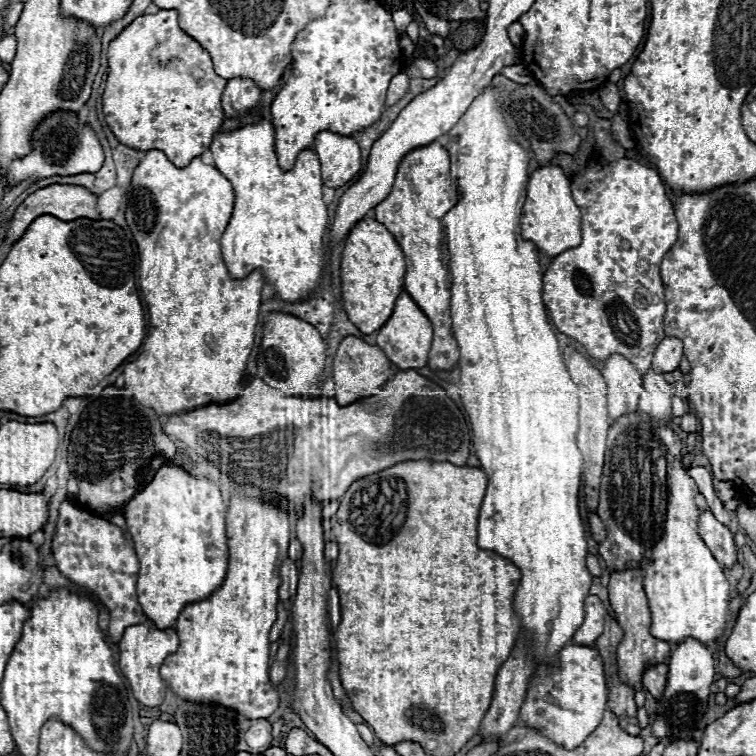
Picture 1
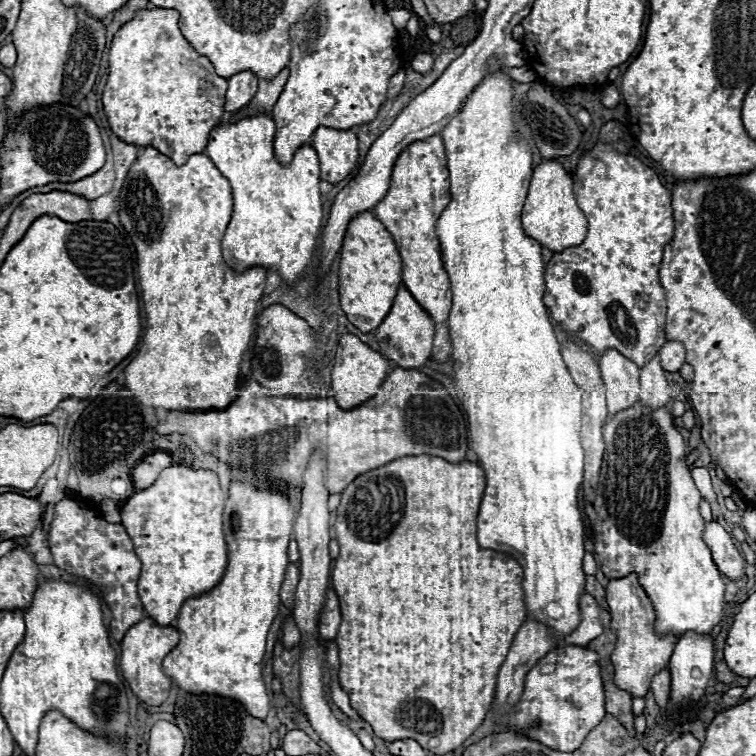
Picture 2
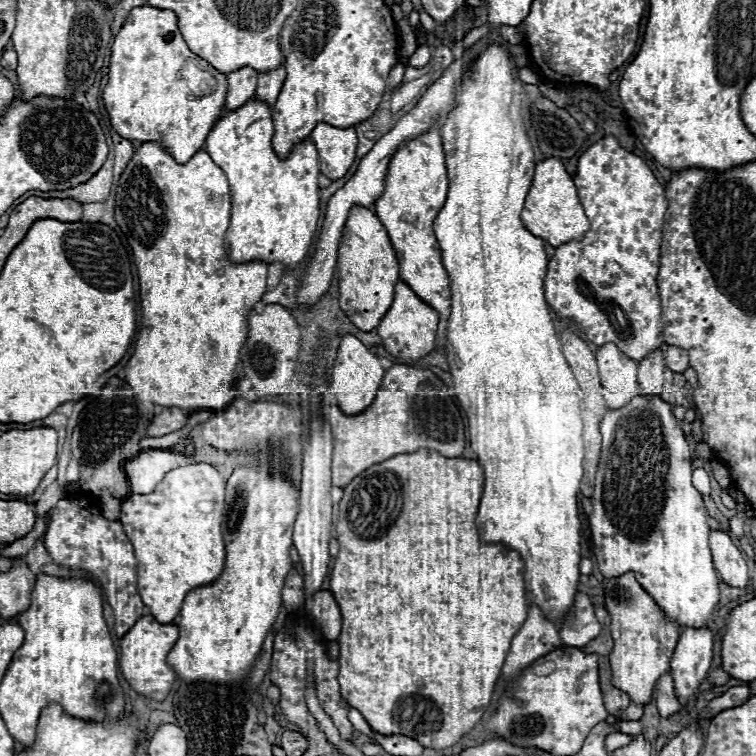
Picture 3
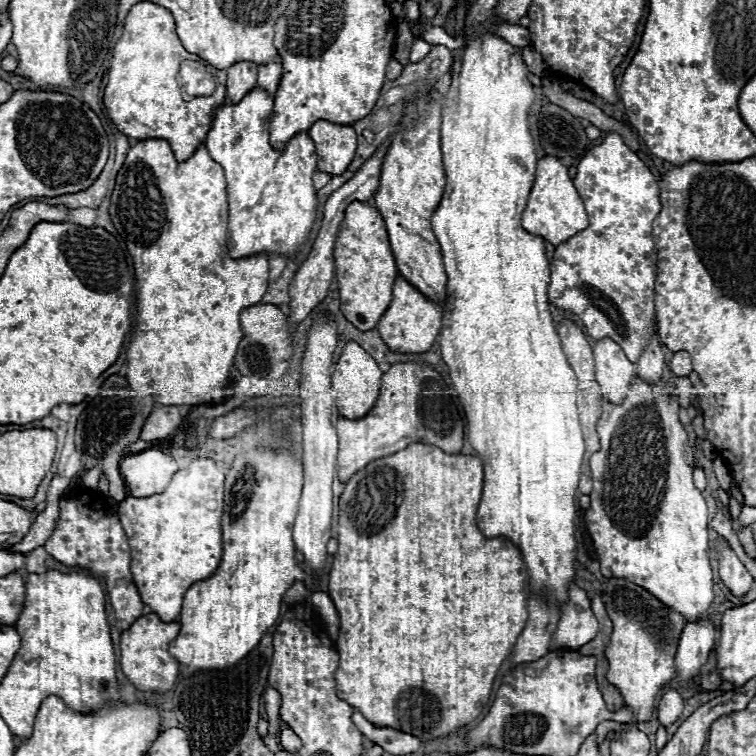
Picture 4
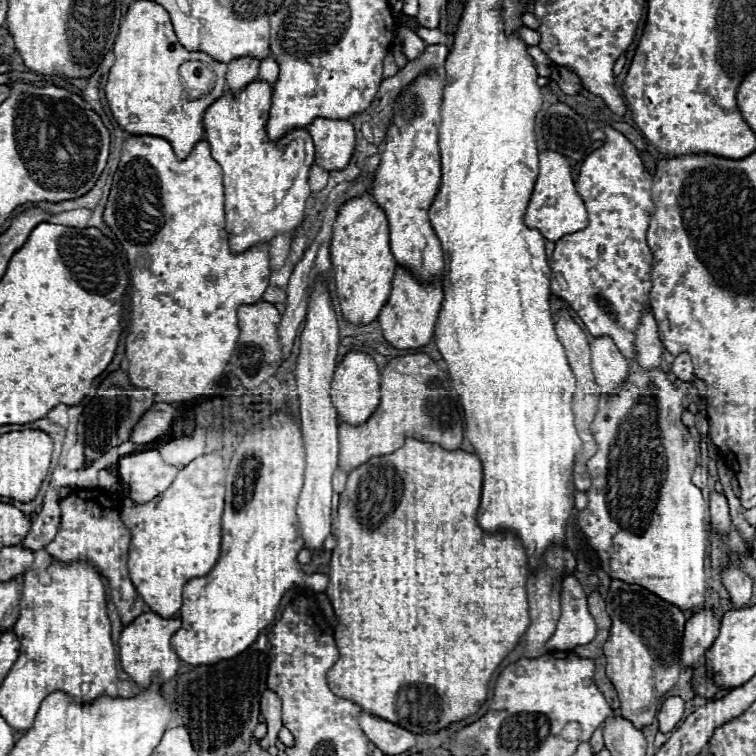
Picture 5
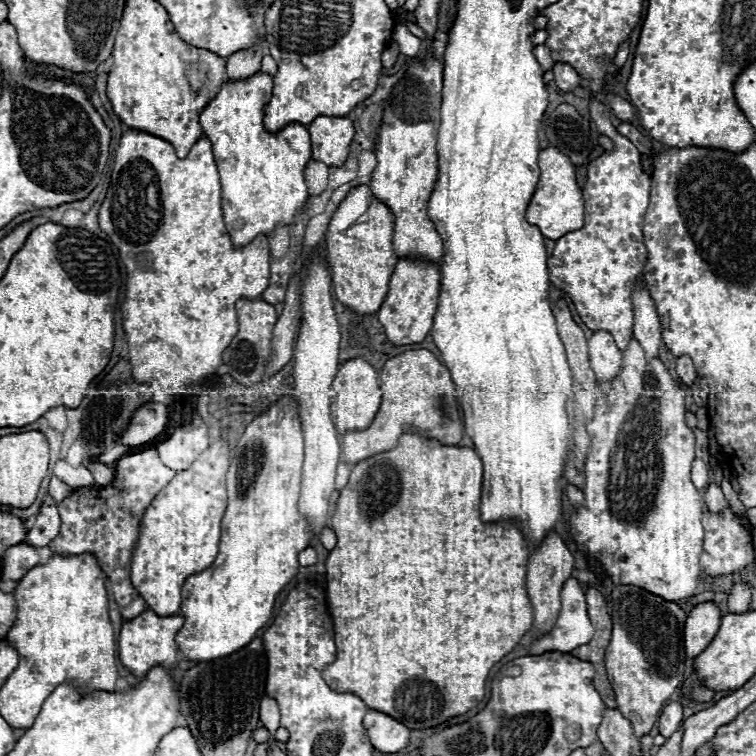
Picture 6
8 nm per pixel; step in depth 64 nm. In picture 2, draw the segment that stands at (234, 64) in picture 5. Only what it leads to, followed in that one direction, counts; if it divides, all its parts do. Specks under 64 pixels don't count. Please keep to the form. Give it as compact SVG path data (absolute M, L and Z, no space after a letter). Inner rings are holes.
M238 72L228 78L228 92L226 92L226 112L242 110L256 94L258 78L252 72Z

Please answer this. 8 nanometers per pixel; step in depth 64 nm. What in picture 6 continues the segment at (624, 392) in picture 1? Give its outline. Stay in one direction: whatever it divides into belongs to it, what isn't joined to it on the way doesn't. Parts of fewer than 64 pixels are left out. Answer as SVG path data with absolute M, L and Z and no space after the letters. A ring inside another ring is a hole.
M594 332L588 340L590 364L600 382L610 382L618 376L622 364L622 352L608 332Z

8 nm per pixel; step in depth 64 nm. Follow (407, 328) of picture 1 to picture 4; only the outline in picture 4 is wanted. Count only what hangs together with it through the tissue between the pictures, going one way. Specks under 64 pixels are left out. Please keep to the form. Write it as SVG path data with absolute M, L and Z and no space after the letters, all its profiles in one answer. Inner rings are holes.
M396 276L394 282L394 294L388 310L382 314L378 322L378 330L382 340L388 344L390 350L400 354L422 354L430 350L434 338L440 332L442 326L442 304L434 302L432 298L424 296L416 286L412 286L404 276Z

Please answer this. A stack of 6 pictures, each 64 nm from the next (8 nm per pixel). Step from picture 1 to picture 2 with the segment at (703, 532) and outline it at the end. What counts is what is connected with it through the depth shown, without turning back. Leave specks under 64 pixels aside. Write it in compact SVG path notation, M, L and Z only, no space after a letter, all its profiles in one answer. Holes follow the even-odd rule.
M706 522L704 540L712 550L712 558L720 574L724 574L730 580L742 580L746 572L746 566L744 566L746 562L736 550L732 536L718 522Z

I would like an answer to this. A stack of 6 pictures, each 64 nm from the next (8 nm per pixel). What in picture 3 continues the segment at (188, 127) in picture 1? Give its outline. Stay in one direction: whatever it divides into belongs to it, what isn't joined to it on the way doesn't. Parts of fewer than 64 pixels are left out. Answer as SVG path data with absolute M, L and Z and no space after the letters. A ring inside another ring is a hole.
M138 6L128 14L122 30L116 34L110 56L110 80L102 92L110 122L122 138L160 142L178 164L186 164L204 146L208 132L224 110L228 86L226 74L206 64L206 70L218 80L216 90L208 96L188 96L188 92L180 92L176 82L188 60L204 64L204 60L188 50L180 36L176 14L154 6Z

